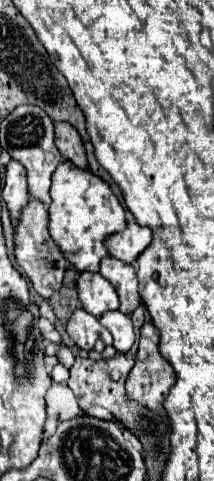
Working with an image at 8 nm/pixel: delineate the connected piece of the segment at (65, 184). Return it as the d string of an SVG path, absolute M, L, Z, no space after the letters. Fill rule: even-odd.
M56 121L56 147L66 157L66 161L62 161L52 175L52 187L50 187L52 203L48 207L50 235L60 245L66 259L78 271L98 271L102 257L108 253L104 247L104 239L110 233L126 229L126 217L124 217L126 209L112 193L110 185L92 171L88 171L82 137L66 121ZM76 165L80 169L76 169Z

